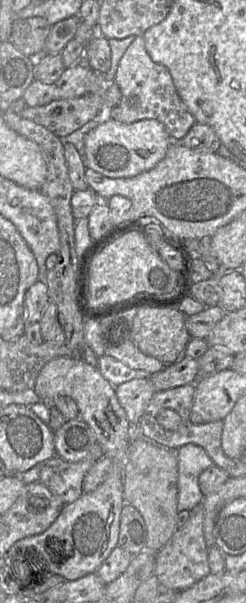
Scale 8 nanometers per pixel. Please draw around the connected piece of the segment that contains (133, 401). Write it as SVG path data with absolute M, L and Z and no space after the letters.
M135 378L115 387L116 396L132 425L136 425L155 394L150 378Z

